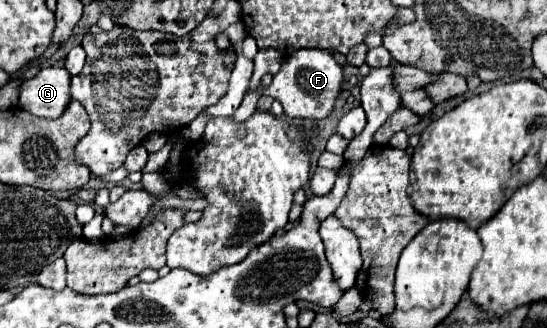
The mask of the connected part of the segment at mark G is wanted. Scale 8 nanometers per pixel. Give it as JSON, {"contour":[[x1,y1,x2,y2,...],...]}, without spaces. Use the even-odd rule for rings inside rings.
{"contour":[[62,67,40,69,20,85,20,107,38,117,60,117,70,97,70,73]]}

